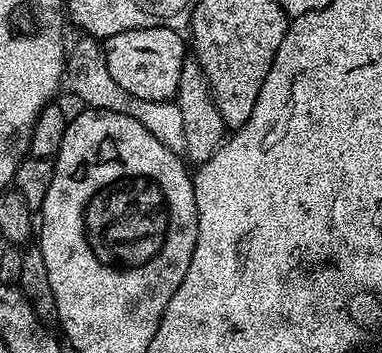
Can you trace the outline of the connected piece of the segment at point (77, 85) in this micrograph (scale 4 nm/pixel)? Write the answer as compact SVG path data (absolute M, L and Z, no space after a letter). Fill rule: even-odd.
M81 36L81 41L71 42L64 58L63 84L78 100L81 106L90 109L105 109L122 115L130 115L130 119L138 119L158 143L162 143L173 153L180 155L184 151L184 132L182 131L182 111L178 111L175 100L147 101L130 95L130 91L122 91L118 83L110 75L104 58L104 46L97 38Z

